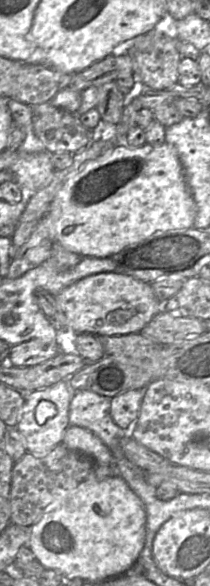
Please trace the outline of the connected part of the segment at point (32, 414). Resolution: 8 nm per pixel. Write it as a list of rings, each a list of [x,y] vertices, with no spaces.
[[[63,379],[46,388],[25,394],[25,402],[16,428],[24,440],[27,452],[44,457],[61,444],[64,433],[70,425],[69,404],[76,390],[69,386],[67,379]]]

